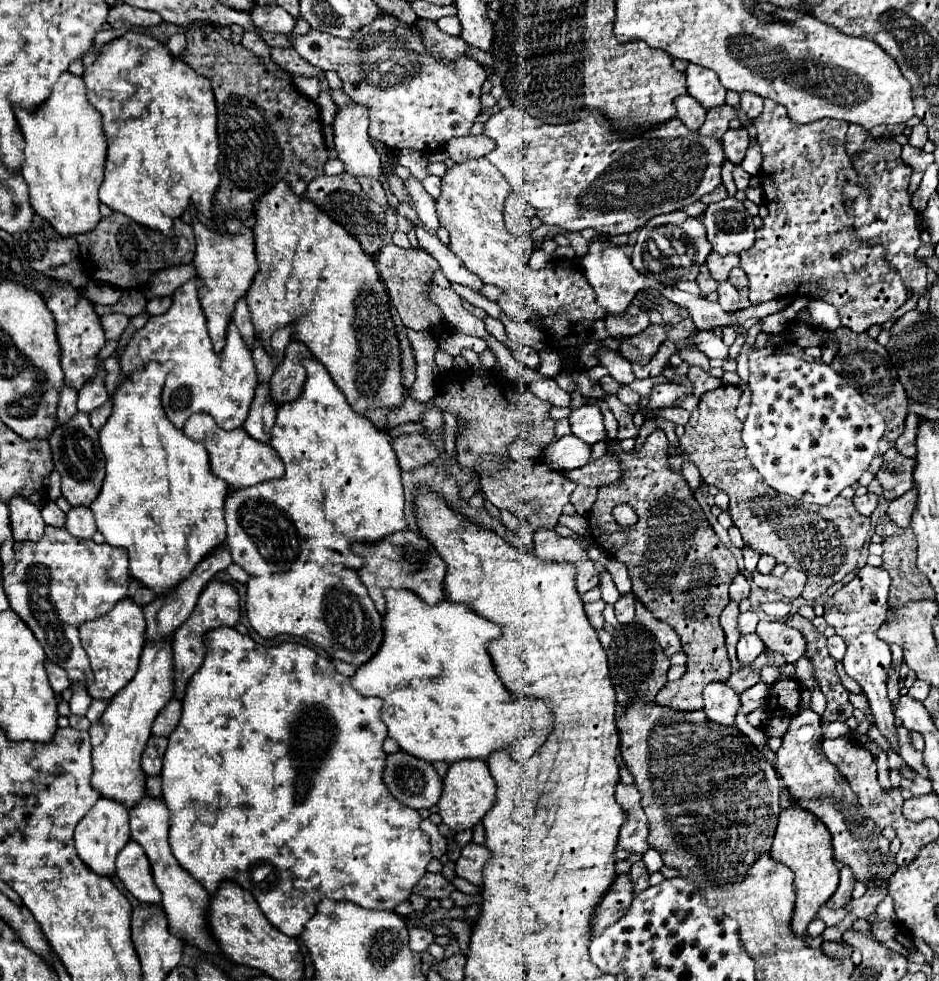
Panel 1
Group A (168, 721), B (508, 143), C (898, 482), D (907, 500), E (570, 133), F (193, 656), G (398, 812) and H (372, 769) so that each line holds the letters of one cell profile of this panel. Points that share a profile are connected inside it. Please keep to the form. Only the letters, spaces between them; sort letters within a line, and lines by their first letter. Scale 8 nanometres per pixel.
A
B E
C
D
F
G H

